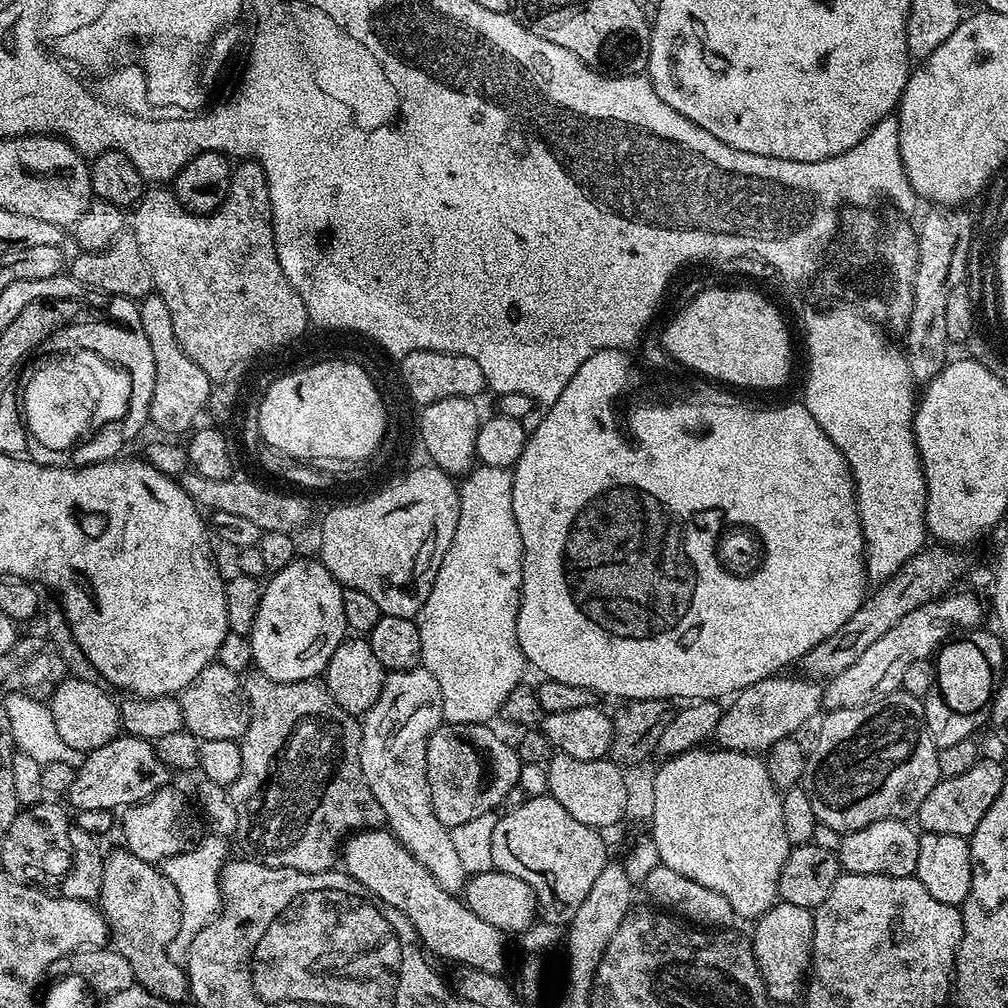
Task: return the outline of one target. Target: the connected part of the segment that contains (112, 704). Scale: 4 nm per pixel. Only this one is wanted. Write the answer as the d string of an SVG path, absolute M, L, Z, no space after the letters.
M69 675L52 691L50 707L54 726L58 726L58 736L66 742L66 746L87 754L121 735L120 705L117 697L111 694L107 687L89 680L79 680L73 675Z

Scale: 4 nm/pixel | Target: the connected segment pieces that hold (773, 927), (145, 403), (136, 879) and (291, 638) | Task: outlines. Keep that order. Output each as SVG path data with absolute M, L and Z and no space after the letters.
M776 902L772 908L756 917L756 929L750 935L750 943L768 991L769 1001L781 1000L784 1004L792 1004L799 996L801 999L812 962L813 915L811 908Z
M113 297L110 304L116 317L120 318L123 324L111 324L108 320L84 320L77 319L75 322L65 324L64 327L53 332L48 337L47 347L52 347L53 353L93 351L102 359L124 369L130 376L132 382L132 394L128 406L128 412L122 419L123 427L127 435L136 436L144 428L144 423L149 423L150 402L153 400L154 382L157 381L154 354L151 353L150 342L146 339L145 331L141 328L141 316L139 307L133 301Z
M123 846L117 848L117 852L105 855L98 901L108 924L111 947L130 962L137 985L158 999L178 1002L189 995L187 971L168 959L168 947L180 929L178 890L157 865L147 864Z
M316 558L291 560L267 580L260 593L258 618L254 618L250 637L255 667L283 684L317 679L348 632L346 614L342 614L344 588Z

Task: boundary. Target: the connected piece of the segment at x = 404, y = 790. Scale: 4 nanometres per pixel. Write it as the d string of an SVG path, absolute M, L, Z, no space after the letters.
M423 666L415 668L407 668L404 672L388 672L384 677L384 688L378 694L378 698L374 702L374 706L363 717L360 725L360 765L362 766L362 774L364 780L370 786L370 790L374 794L374 798L378 798L378 806L382 806L382 814L387 831L396 836L400 842L408 850L410 854L414 854L414 858L418 858L418 862L422 862L422 866L426 866L426 870L430 870L432 877L441 884L447 892L453 894L463 893L466 883L466 873L462 866L462 858L458 858L458 850L454 850L454 842L452 841L452 833L446 825L438 820L434 814L434 803L431 802L430 783L427 781L427 748L428 739L442 727L444 720L444 703L442 702L442 690L438 690L438 682L434 678L434 674L430 674L428 669Z

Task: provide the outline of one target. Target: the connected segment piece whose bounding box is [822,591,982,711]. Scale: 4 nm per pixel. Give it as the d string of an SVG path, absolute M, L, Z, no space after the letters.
M968 592L946 594L906 614L898 626L878 638L853 665L827 681L822 692L823 707L827 711L850 709L899 691L902 675L910 663L929 659L954 634L952 632L960 628L966 630L981 620L982 606L976 594Z

